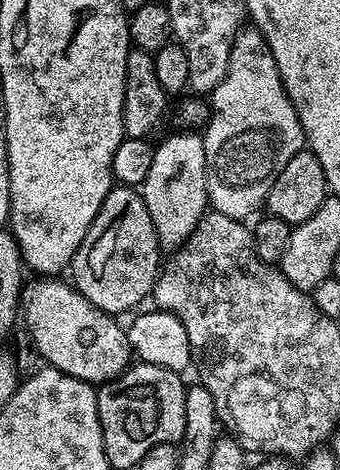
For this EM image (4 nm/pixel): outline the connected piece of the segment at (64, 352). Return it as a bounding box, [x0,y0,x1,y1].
[25,277,133,385]

